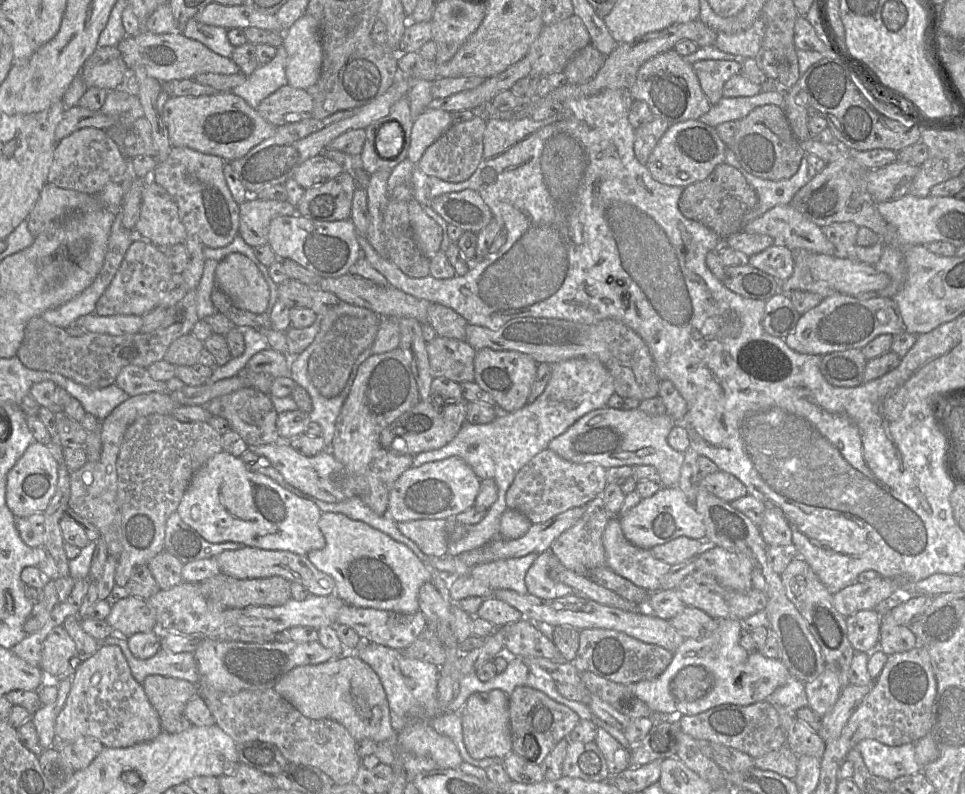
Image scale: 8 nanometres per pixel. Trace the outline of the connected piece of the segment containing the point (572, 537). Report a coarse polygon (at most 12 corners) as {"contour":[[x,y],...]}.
{"contour":[[603,496],[552,543],[567,569],[607,567],[602,538],[611,516]]}

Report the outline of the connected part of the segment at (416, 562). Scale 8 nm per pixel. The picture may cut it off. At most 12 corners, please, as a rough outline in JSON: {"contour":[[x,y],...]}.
{"contour":[[342,513],[306,556],[345,604],[419,611],[432,569]]}

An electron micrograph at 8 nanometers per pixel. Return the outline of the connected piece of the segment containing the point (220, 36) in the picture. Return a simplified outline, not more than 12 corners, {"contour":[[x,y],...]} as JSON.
{"contour":[[192,18],[182,33],[221,56],[235,47],[226,28]]}

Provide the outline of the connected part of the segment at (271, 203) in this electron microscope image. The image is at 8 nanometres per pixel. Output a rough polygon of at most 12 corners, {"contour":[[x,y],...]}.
{"contour":[[249,196],[238,234],[251,247],[268,244],[277,216],[298,215],[285,201]]}

